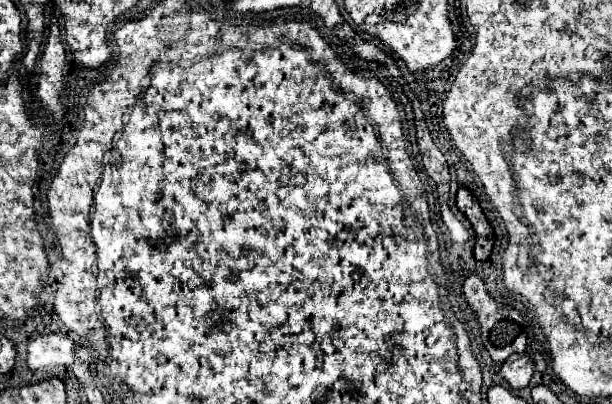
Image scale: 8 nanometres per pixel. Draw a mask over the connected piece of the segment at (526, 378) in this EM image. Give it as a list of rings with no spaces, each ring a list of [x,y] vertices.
[[[512,354],[500,368],[502,378],[512,386],[512,388],[526,388],[534,376],[534,362],[530,354]]]

